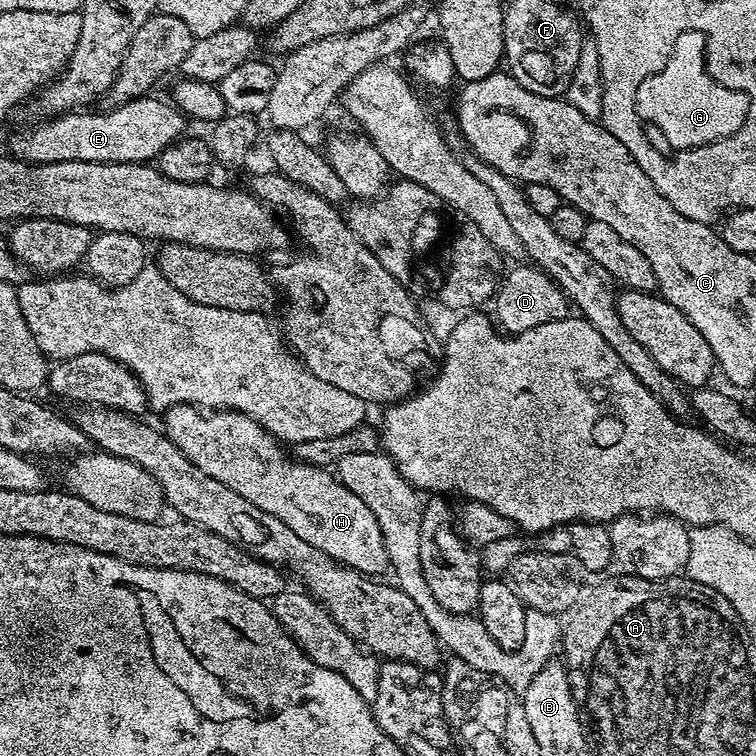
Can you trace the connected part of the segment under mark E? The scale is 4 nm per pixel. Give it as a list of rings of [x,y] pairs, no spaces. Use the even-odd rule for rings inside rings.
[[[149,94],[147,96],[139,96],[137,100],[130,100],[125,104],[118,104],[109,107],[109,112],[88,112],[92,110],[77,110],[75,112],[65,112],[59,116],[53,116],[51,118],[41,119],[41,124],[36,124],[33,128],[20,128],[12,137],[8,140],[7,151],[10,153],[14,160],[24,160],[28,164],[57,164],[58,162],[70,162],[71,160],[81,160],[82,162],[90,162],[91,164],[146,164],[155,161],[160,155],[160,152],[166,150],[171,144],[175,143],[176,140],[180,139],[185,135],[184,124],[186,125],[186,117],[175,104],[169,102],[167,99],[155,100],[155,95]],[[127,112],[132,112],[132,144],[127,144],[124,141],[124,115]]]

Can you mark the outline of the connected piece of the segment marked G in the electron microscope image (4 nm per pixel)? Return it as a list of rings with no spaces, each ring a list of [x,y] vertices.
[[[683,32],[668,53],[662,70],[645,78],[642,86],[638,86],[638,94],[634,94],[636,115],[647,125],[658,126],[673,150],[691,150],[725,140],[746,122],[747,94],[722,86],[708,73],[708,64],[704,60],[705,43],[700,32]]]

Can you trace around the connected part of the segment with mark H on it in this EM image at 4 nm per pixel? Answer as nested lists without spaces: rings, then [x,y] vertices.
[[[175,404],[163,416],[164,435],[170,437],[198,470],[210,474],[210,478],[218,478],[222,486],[230,486],[246,502],[254,502],[258,510],[282,518],[298,538],[310,542],[310,546],[318,546],[322,554],[330,554],[339,564],[373,578],[379,577],[379,572],[389,571],[388,551],[378,518],[327,467],[305,464],[289,453],[288,457],[284,453],[285,445],[244,412]]]

